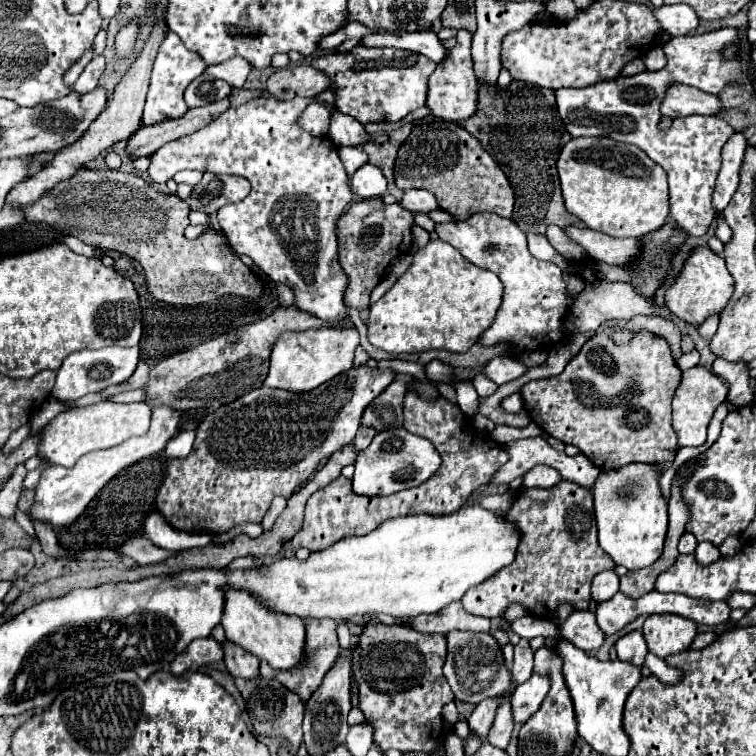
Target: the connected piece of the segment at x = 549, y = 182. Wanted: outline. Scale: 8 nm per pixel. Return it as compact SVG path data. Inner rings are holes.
M513 81L507 91L483 91L481 87L479 111L475 113L475 119L467 119L467 123L459 125L481 141L485 151L491 153L491 157L509 177L515 191L515 211L511 219L523 233L545 233L549 225L567 229L579 223L579 219L567 213L563 205L555 169L559 151L571 139L571 135L567 135L559 113L555 111L553 91L519 81Z

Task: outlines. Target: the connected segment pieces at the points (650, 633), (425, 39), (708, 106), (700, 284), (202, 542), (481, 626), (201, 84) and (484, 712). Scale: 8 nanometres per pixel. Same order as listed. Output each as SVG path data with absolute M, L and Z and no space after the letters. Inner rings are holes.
M655 613L645 619L643 635L649 653L665 659L665 655L675 655L689 649L697 635L697 625L691 619L683 619L679 615Z
M403 33L403 35L367 35L363 37L365 45L371 47L397 47L413 53L421 53L435 63L441 63L447 59L449 51L443 47L439 37L435 33Z
M671 87L661 111L673 119L685 115L719 115L725 111L725 107L717 95L699 91L695 87Z
M695 247L687 257L675 283L665 293L665 305L671 313L689 325L701 325L709 315L721 313L733 295L733 279L725 267L725 259L709 247Z
M151 513L145 519L145 535L153 541L153 545L167 549L167 551L183 551L191 547L205 547L213 543L215 535L213 533L185 533L185 531L175 531L171 525L159 515Z
M459 601L447 605L447 609L439 611L439 615L423 615L423 619L409 619L411 627L421 633L441 633L447 635L449 631L473 631L473 633L489 633L489 619L471 615L463 609Z
M203 73L193 79L193 83L185 89L185 103L189 107L203 107L215 101L225 99L231 93L231 87L221 79L215 79L209 73Z
M485 699L477 705L477 709L471 713L469 717L469 727L477 729L477 735L481 738L487 738L491 725L495 721L495 713L497 713L497 705L501 703L501 699Z

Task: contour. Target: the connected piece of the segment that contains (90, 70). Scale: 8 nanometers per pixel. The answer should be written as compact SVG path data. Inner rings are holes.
M95 57L87 67L85 71L81 73L81 77L75 81L73 89L77 93L87 93L87 91L93 91L97 87L97 81L99 77L103 75L105 71L105 57Z

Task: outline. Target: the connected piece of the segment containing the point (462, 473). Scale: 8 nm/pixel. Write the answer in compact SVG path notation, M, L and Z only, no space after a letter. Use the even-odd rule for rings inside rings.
M415 385L409 387L405 395L405 407L403 407L405 423L403 427L419 437L429 439L435 449L439 451L443 463L439 471L427 479L427 483L421 483L419 487L399 491L391 497L363 497L355 495L351 491L351 479L337 477L327 487L321 487L315 491L305 507L305 519L299 533L287 541L285 549L299 549L305 547L309 551L321 551L331 547L331 543L337 543L339 539L351 537L351 535L367 535L375 527L379 527L383 521L407 515L407 513L425 513L425 515L449 515L453 511L459 511L469 499L469 495L481 487L487 485L491 475L507 463L507 453L501 445L497 445L493 439L489 441L485 433L473 427L473 421L465 417L457 403L437 397L437 399L425 399L419 395Z

